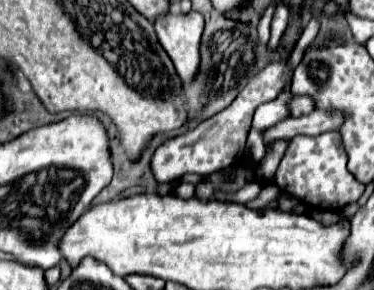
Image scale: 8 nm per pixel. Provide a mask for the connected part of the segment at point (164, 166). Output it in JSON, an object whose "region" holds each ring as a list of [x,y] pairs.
{"region":[[[283,58],[281,62],[271,62],[265,70],[261,70],[261,74],[257,74],[257,78],[249,80],[249,84],[239,92],[239,96],[233,100],[231,106],[227,106],[219,114],[207,118],[195,130],[191,130],[183,136],[175,136],[175,138],[167,140],[163,146],[159,146],[151,160],[155,180],[159,184],[165,184],[187,172],[209,174],[209,172],[227,168],[233,162],[237,162],[241,158],[241,154],[245,152],[245,142],[247,142],[247,134],[251,128],[255,108],[259,104],[275,100],[277,94],[283,90],[285,82],[289,80],[289,76],[291,74],[287,68],[287,58]]]}

